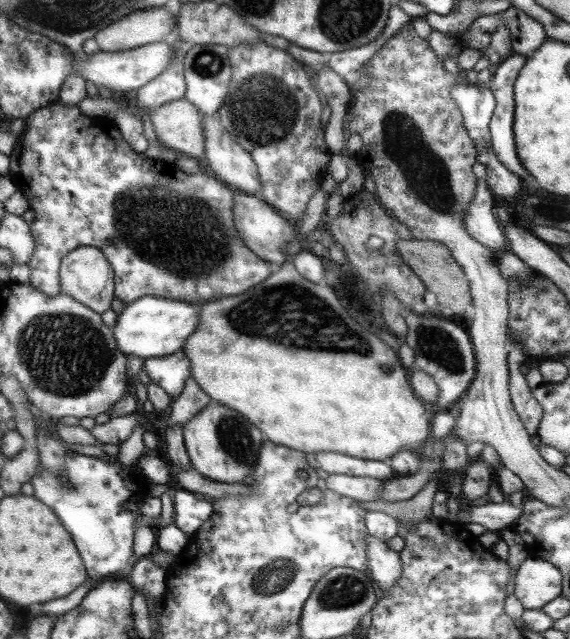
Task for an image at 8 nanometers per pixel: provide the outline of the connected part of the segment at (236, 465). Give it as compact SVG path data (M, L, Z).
M212 402L182 425L182 437L190 465L213 482L249 484L249 474L263 438L261 432L236 410Z

